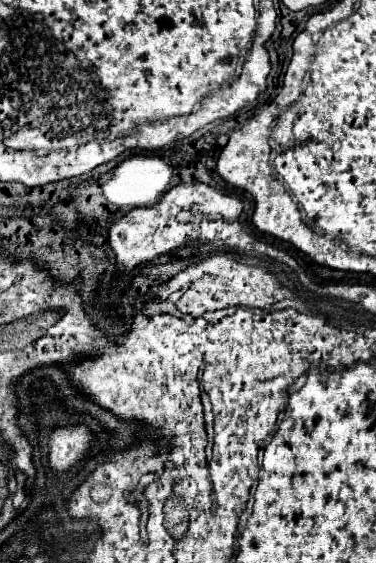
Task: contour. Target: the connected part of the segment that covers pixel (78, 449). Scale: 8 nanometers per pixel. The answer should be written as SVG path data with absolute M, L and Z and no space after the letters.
M84 426L58 428L50 436L50 468L54 472L66 472L88 452L92 434Z

